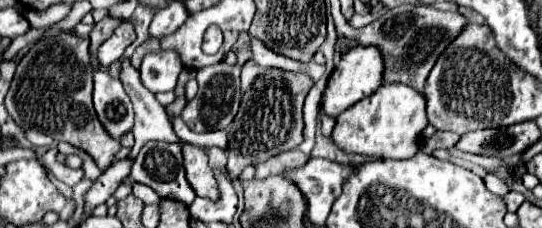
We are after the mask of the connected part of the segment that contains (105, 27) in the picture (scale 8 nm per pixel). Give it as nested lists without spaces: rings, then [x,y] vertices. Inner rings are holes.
[[[104,16],[100,22],[94,24],[92,32],[90,32],[90,54],[92,54],[92,66],[98,68],[98,60],[96,60],[96,48],[98,44],[102,44],[108,36],[112,36],[112,32],[122,24],[124,20],[120,18],[112,18],[112,16]]]

